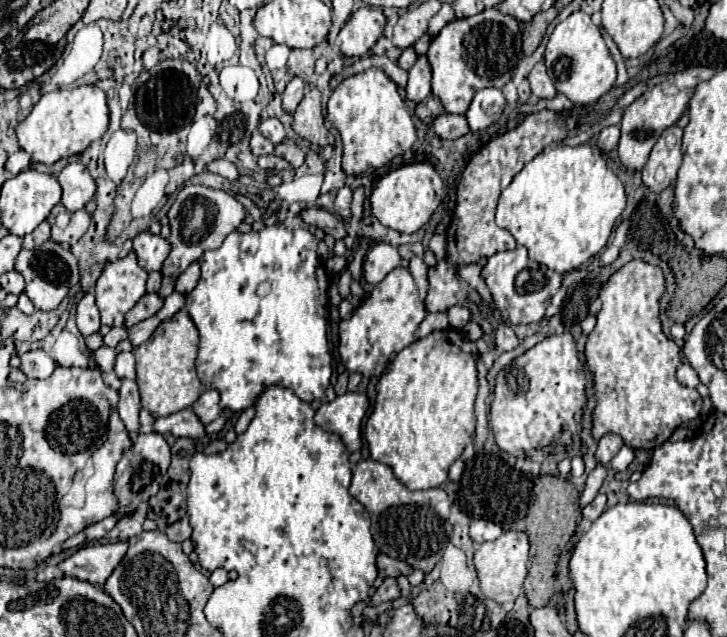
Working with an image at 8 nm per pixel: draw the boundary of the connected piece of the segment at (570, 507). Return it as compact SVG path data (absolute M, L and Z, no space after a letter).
M538 477L534 483L536 501L524 517L526 533L530 537L530 569L524 581L524 593L530 601L530 607L546 607L554 595L554 573L560 557L560 545L564 547L570 537L576 533L578 513L580 513L580 491L566 479L558 477Z

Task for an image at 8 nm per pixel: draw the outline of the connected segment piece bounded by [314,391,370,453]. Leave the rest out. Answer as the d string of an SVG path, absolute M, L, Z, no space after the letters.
M344 393L330 403L324 403L314 421L324 431L338 433L346 443L346 449L358 451L362 445L362 419L370 407L368 395L364 393Z

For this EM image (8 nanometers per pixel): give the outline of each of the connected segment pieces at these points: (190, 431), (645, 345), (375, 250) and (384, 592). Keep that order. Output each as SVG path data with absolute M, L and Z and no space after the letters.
M182 409L168 417L158 417L154 423L156 433L172 433L174 437L188 437L188 439L202 439L206 437L206 425L194 415L192 409Z
M632 261L610 277L600 291L602 309L598 323L588 335L586 357L594 373L598 407L592 435L600 439L606 433L622 437L632 449L650 449L662 445L676 427L698 417L702 397L676 381L676 369L682 363L680 349L670 341L658 319L658 299L664 293L660 267L644 261Z
M376 243L372 245L372 249L368 251L364 265L362 265L362 273L364 279L372 285L380 283L392 269L396 269L400 265L400 255L398 249L388 245L388 243Z
M388 577L388 579L384 579L384 583L376 589L370 605L378 605L378 603L382 603L382 601L392 601L392 599L396 599L396 597L400 597L400 589L398 589L398 585L396 585L396 579Z

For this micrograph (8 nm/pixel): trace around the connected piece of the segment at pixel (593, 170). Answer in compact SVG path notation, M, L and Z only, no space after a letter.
M558 145L526 163L520 175L516 175L512 183L502 191L496 209L496 225L508 229L516 243L528 249L530 259L550 267L552 271L558 271L560 275L566 275L588 263L588 259L592 259L600 249L606 247L614 223L624 211L624 207L624 185L606 165L606 159L602 157L602 151L596 145Z

